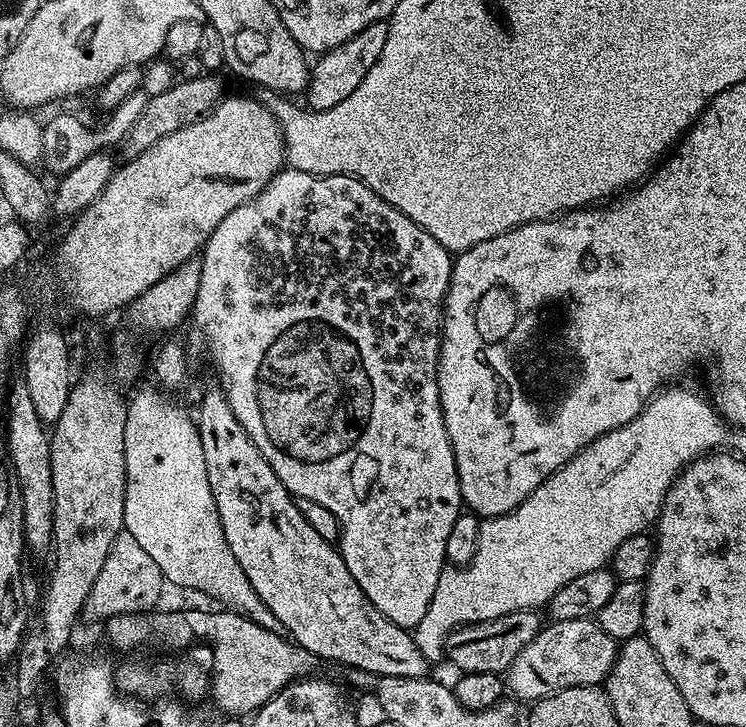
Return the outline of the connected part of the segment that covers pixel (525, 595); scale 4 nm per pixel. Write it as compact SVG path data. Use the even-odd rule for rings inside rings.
M668 386L657 392L648 401L647 406L642 409L640 415L635 416L626 426L610 430L606 435L598 437L594 443L587 444L574 459L566 462L553 476L547 476L514 510L510 510L505 516L490 516L479 521L480 529L476 532L476 553L473 554L468 568L445 567L444 573L438 578L438 586L434 589L434 598L430 598L430 607L426 610L425 616L422 617L422 622L418 622L415 626L416 645L426 659L430 662L443 661L446 656L448 636L457 628L463 628L465 624L481 624L487 620L502 618L506 614L543 609L548 601L554 598L554 594L558 594L558 590L562 590L562 586L574 582L574 578L579 578L581 574L590 574L590 570L605 567L611 561L614 550L618 550L618 546L622 546L622 542L626 542L626 538L634 538L647 533L655 525L660 516L660 508L664 505L666 494L676 477L684 471L685 466L699 456L706 456L709 452L723 449L727 445L724 443L727 442L728 431L730 431L729 425L717 412L715 403L705 393L704 397L702 393L695 392L692 388L672 387L676 386Z

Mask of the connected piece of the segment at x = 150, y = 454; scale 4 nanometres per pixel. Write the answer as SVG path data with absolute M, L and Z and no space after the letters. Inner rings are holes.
M159 387L156 388L144 388L136 397L128 400L124 435L124 532L152 557L165 583L198 590L218 600L220 606L233 615L267 613L268 607L259 598L226 543L226 534L218 518L218 506L214 502L214 494L210 494L210 478L206 478L206 454L202 454L202 438L197 421L193 417L191 420L182 409L176 408L175 402L167 400L163 396L165 393Z

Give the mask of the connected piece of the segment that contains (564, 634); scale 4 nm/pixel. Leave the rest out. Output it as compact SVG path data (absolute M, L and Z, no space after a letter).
M595 619L557 620L549 623L549 625L549 628L548 625L541 627L538 635L525 646L522 654L518 654L518 658L514 658L514 662L507 670L506 688L511 695L513 692L517 696L517 698L515 697L517 701L535 702L544 696L554 694L558 690L566 690L574 686L603 685L614 666L618 641L607 636L600 629L600 625L596 623Z

